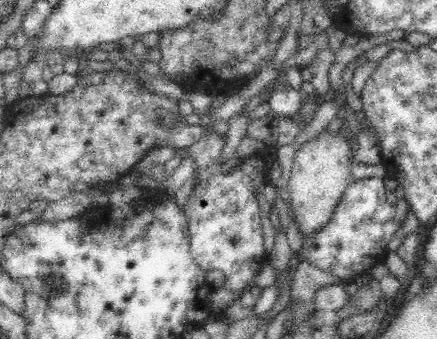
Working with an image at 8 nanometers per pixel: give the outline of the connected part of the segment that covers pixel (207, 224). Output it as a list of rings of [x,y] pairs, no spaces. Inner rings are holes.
[[[268,144],[264,150],[242,157],[240,166],[233,172],[224,174],[218,170],[200,186],[194,187],[185,204],[192,261],[206,272],[222,271],[224,288],[233,290],[237,296],[248,287],[248,282],[267,260],[256,193],[270,176],[268,170],[272,160],[276,160],[276,149]]]

